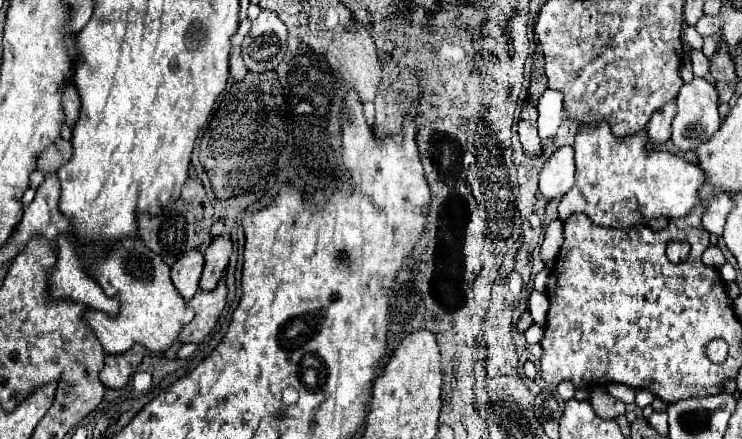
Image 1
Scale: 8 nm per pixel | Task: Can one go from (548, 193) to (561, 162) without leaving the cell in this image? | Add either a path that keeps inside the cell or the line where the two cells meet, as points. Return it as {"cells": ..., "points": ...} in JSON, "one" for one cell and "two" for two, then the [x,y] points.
{"cells":"one","points":[[557,178]]}

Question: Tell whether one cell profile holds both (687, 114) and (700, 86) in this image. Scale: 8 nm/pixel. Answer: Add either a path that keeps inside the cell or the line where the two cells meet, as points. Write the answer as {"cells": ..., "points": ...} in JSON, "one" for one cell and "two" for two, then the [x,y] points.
{"cells":"one","points":[[698,100]]}

